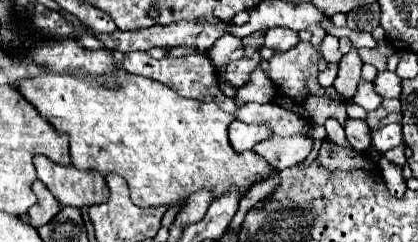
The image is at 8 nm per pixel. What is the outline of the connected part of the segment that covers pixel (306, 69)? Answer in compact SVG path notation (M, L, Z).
M299 41L293 49L285 53L275 53L269 59L267 77L273 81L277 89L277 97L271 102L283 109L289 109L297 117L313 123L313 125L325 125L327 119L337 119L343 127L347 123L347 99L343 99L335 87L321 87L317 81L319 75L319 53L313 49L309 41Z

